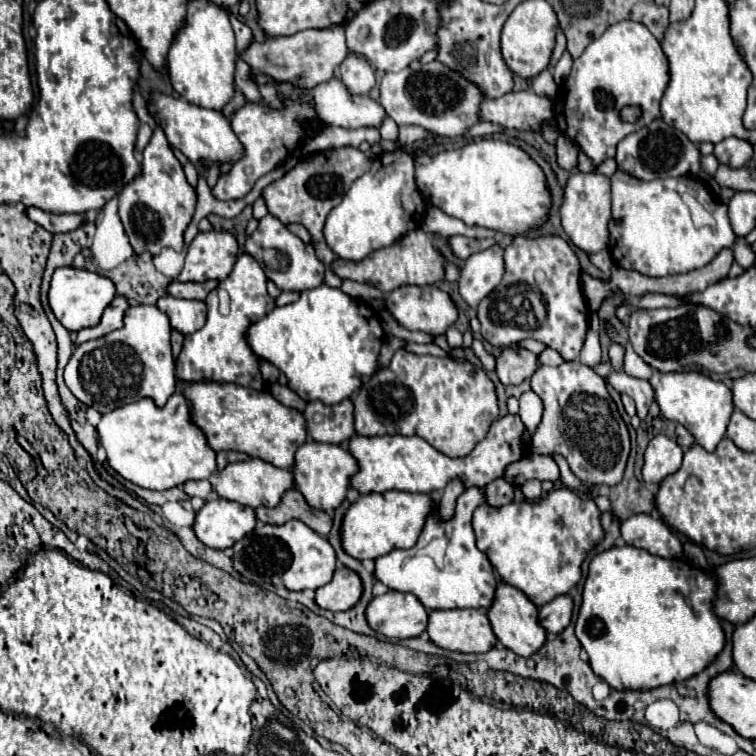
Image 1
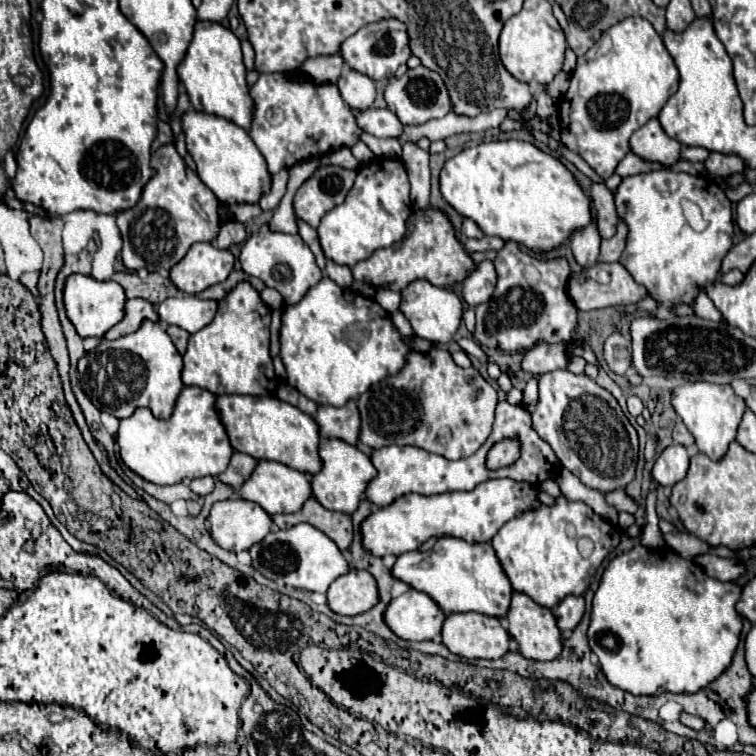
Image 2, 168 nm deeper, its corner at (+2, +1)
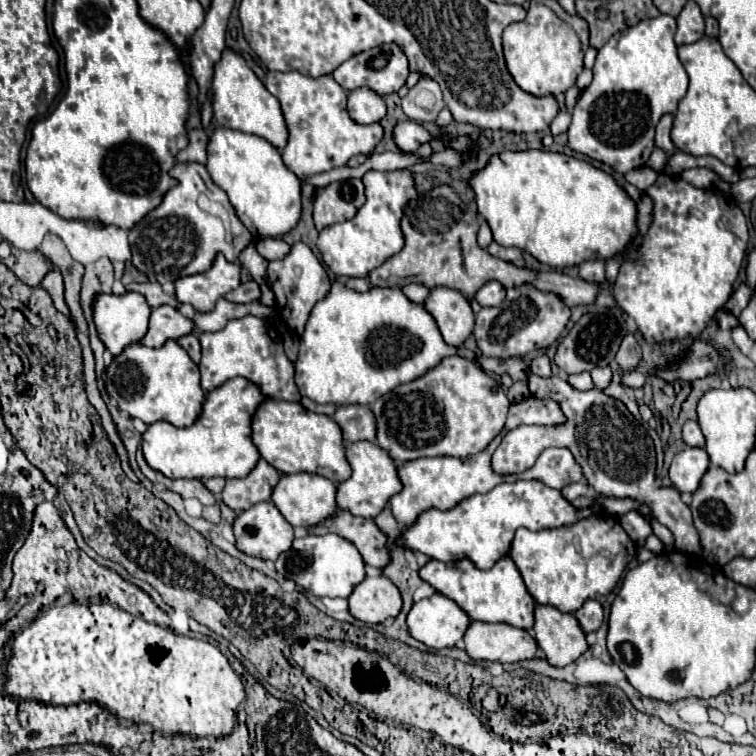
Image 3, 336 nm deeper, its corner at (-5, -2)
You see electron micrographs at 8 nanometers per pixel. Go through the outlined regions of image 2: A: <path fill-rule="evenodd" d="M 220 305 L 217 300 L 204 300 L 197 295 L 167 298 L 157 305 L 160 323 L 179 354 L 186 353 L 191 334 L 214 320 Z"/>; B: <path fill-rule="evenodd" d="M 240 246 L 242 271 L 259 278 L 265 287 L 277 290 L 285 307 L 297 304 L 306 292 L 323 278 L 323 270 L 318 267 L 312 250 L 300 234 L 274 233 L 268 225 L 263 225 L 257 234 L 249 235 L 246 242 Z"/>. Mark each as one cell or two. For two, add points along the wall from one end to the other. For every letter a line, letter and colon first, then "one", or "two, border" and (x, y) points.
A: two, border (164, 326), (174, 324), (185, 329), (190, 334)
B: one

